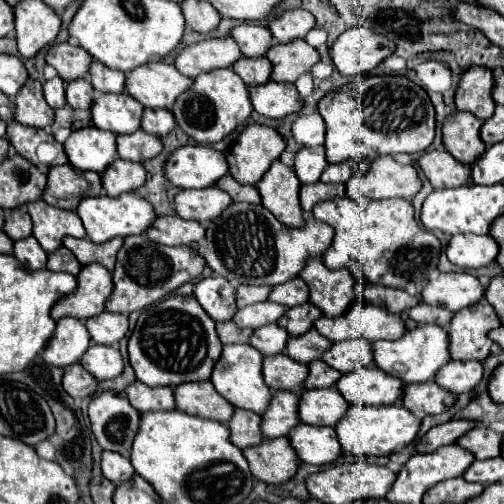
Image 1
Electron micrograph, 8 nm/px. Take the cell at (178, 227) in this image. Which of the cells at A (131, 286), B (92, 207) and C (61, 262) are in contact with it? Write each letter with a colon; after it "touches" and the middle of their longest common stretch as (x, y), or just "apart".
A: touches (164, 243)
B: touches (150, 224)
C: apart

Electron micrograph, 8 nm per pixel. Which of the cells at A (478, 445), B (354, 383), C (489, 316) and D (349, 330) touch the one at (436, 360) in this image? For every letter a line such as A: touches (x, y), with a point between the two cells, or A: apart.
A: apart
B: touches (389, 373)
C: touches (448, 344)
D: touches (390, 339)

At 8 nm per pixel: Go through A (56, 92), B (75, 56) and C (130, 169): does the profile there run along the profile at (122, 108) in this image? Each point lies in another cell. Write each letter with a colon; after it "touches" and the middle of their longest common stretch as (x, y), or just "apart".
A: apart
B: apart
C: apart

